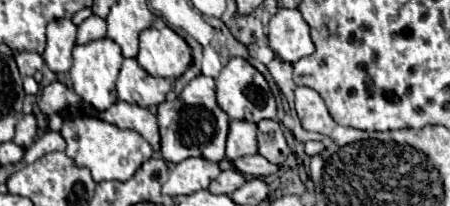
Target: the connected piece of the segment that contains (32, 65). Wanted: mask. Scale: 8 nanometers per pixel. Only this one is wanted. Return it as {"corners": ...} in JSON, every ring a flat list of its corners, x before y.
{"corners":[[16,53,16,63,18,63,18,69,20,69,20,73,22,73,22,77,24,75,34,75,42,65,44,65,44,61,42,61,42,57,38,55,38,53]]}

